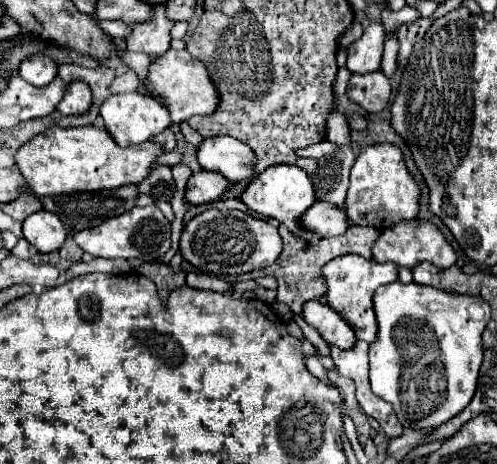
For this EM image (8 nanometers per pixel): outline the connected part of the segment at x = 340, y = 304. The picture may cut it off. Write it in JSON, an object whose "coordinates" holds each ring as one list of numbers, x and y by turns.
{"coordinates":[[345,255,325,265,325,281,327,281,327,293,325,293,327,303,353,327,357,339,373,343,373,339,377,337,377,323,375,323,375,313,373,313,373,293,377,287,397,281,397,265,377,263,373,259,363,259,361,255]]}

